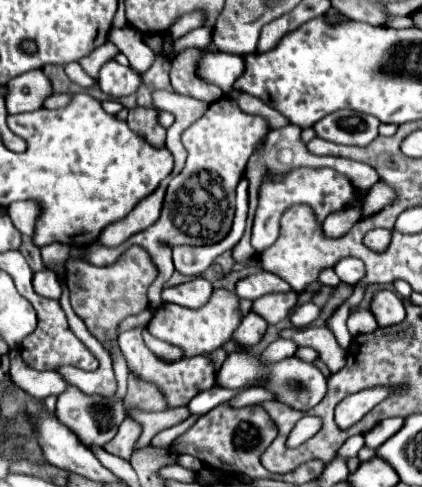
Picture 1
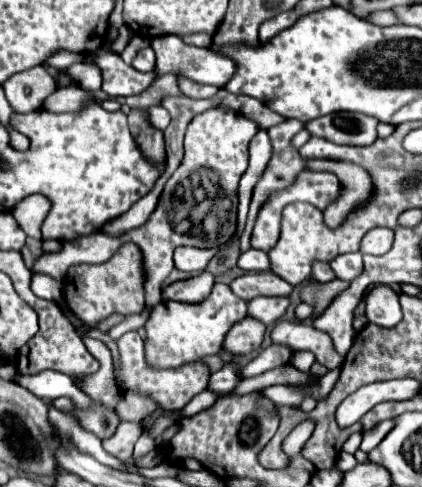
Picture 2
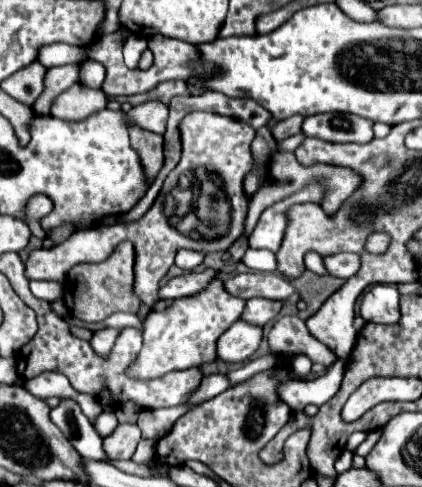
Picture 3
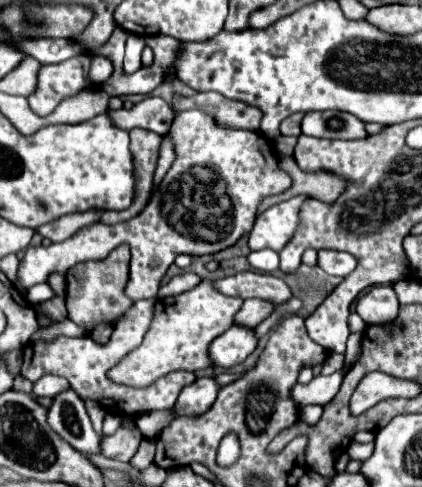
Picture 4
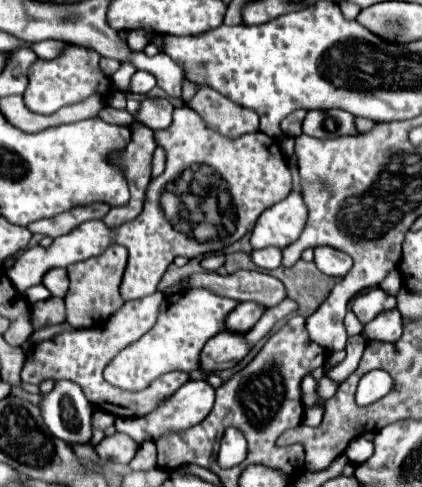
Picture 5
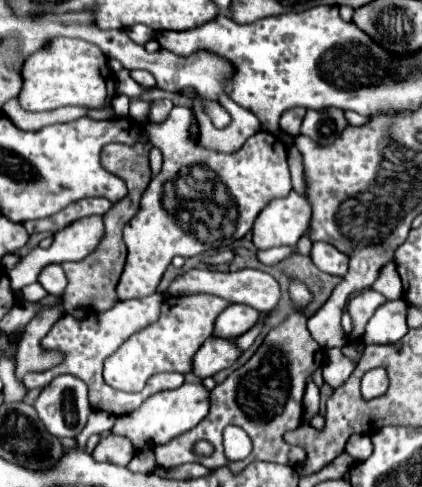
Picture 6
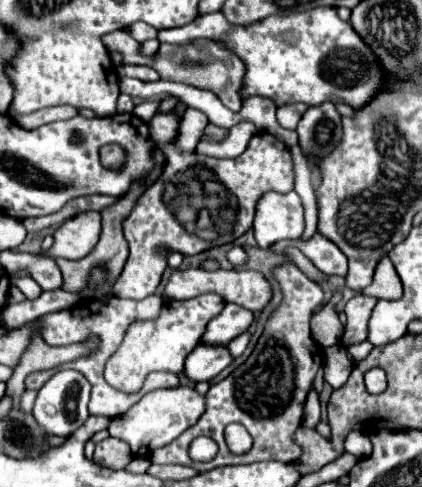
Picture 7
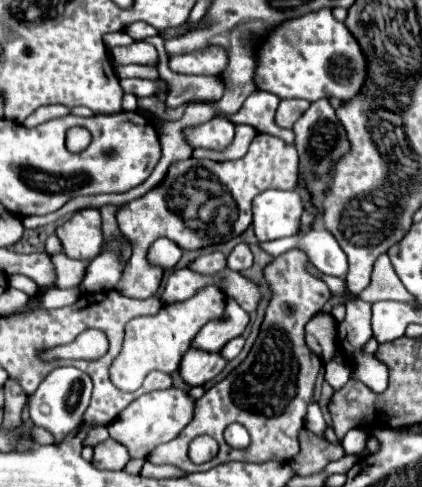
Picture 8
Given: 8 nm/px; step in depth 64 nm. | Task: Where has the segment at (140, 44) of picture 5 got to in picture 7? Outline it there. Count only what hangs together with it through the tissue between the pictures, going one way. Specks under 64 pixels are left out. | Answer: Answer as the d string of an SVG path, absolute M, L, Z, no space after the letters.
M142 21L132 24L128 28L128 31L131 31L131 36L139 43L148 39L155 39L158 34L158 31L155 28Z

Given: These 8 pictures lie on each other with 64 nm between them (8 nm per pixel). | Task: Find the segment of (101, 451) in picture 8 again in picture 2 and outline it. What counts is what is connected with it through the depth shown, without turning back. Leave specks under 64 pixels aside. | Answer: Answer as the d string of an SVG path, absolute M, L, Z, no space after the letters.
M120 422L120 426L114 432L114 436L106 438L102 442L102 446L104 446L104 450L108 454L116 456L122 462L128 462L128 460L132 460L132 450L134 450L134 444L140 438L140 434L142 434L142 426L140 424Z

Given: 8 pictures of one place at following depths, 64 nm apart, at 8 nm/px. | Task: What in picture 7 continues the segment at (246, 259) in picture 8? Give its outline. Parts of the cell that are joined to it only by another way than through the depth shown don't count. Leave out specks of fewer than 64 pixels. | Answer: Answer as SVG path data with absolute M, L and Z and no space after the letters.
M234 246L234 248L228 252L228 260L232 262L234 268L238 268L238 266L244 266L244 264L248 262L248 254L244 252L242 246Z

